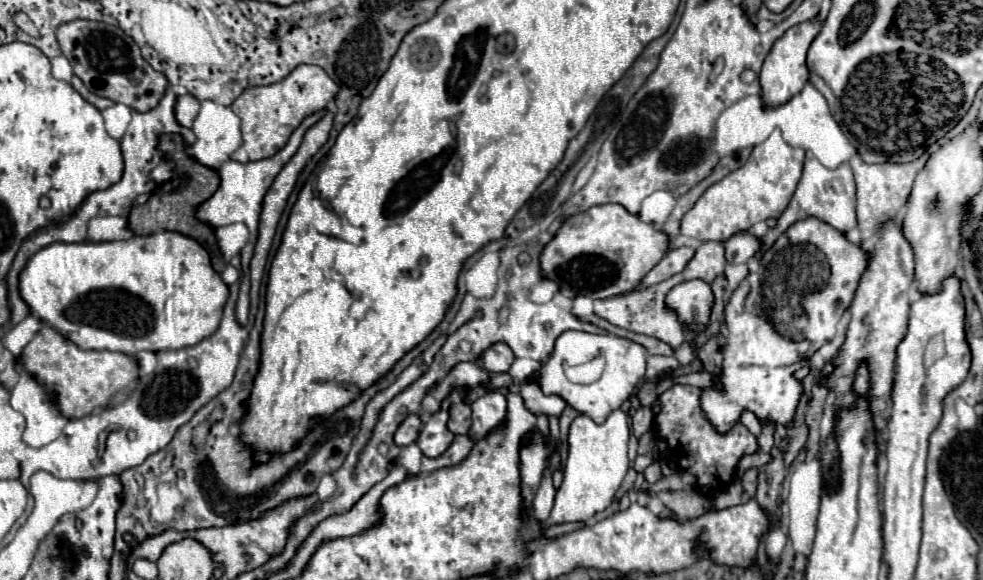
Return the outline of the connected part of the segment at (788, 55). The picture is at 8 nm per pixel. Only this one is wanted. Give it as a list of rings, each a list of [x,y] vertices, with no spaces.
[[[807,20],[801,22],[793,28],[789,28],[771,48],[771,54],[765,58],[763,70],[761,70],[761,84],[763,84],[763,102],[767,106],[779,106],[785,104],[791,96],[795,96],[797,92],[801,92],[801,88],[805,86],[809,72],[807,72],[807,64],[805,64],[805,54],[813,42],[813,38],[819,34],[821,30],[821,22],[817,20]]]

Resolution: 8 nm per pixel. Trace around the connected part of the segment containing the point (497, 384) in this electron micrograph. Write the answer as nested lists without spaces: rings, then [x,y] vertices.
[[[501,372],[501,374],[493,374],[493,376],[489,376],[489,384],[483,384],[485,388],[507,388],[509,384],[513,382],[513,378],[511,378],[511,374],[509,372]]]

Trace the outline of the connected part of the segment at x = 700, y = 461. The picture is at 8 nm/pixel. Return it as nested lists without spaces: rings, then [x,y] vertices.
[[[675,384],[673,388],[665,390],[659,396],[661,412],[655,414],[653,424],[655,424],[657,438],[667,442],[665,460],[669,464],[673,462],[677,470],[693,474],[697,478],[695,486],[705,488],[705,494],[713,498],[715,494],[719,494],[729,486],[739,460],[747,454],[757,452],[757,438],[743,424],[735,424],[725,434],[717,432],[701,410],[699,404],[701,392],[703,392],[701,388],[687,386],[687,384]]]

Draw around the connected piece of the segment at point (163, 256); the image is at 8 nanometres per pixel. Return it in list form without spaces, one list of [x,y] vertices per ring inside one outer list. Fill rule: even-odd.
[[[157,232],[157,234],[149,234],[149,236],[133,236],[129,240],[115,240],[115,242],[79,242],[79,244],[63,244],[63,242],[55,242],[43,250],[39,250],[25,266],[25,270],[21,272],[19,278],[19,288],[21,288],[21,296],[23,300],[31,306],[31,312],[35,316],[39,316],[43,322],[51,324],[53,328],[57,328],[67,340],[75,342],[79,348],[83,350],[111,350],[111,352],[123,352],[129,356],[135,356],[141,350],[179,350],[185,346],[193,346],[197,342],[201,342],[203,338],[211,336],[223,316],[223,306],[229,298],[229,288],[227,284],[221,280],[221,276],[213,270],[211,266],[211,256],[209,252],[193,238],[181,234],[181,232]],[[161,280],[169,280],[167,290],[159,288]]]

